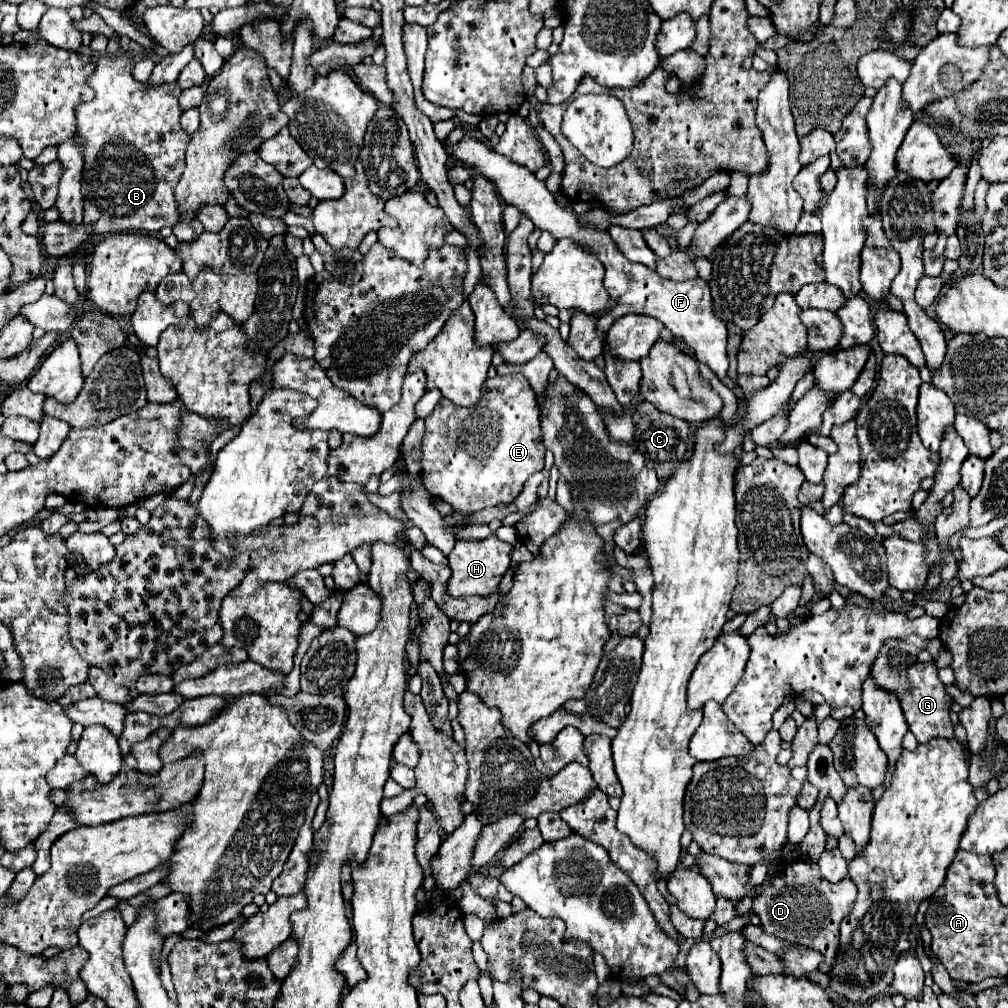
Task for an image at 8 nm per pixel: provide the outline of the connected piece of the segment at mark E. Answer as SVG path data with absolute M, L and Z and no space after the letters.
M494 376L492 382L484 382L482 398L472 408L452 406L446 398L440 398L432 414L424 418L426 430L420 442L422 448L422 470L420 478L426 490L448 502L454 510L468 510L468 514L498 506L510 504L520 494L524 482L538 470L544 468L544 442L540 432L540 408L534 400L534 390L526 378L516 376Z

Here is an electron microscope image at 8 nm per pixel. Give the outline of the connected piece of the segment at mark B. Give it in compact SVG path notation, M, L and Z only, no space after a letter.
M102 54L94 58L96 62L96 70L94 74L88 78L88 86L94 88L96 96L92 102L88 104L80 104L76 106L76 136L82 142L82 154L84 154L84 172L82 172L82 194L84 194L84 224L90 226L92 234L108 234L108 232L120 232L120 230L138 230L138 232L158 232L166 226L174 226L176 224L176 200L172 198L172 190L176 188L176 182L180 180L182 172L184 172L184 152L188 146L188 134L180 128L180 84L172 82L168 86L156 86L156 90L144 90L144 84L136 82L132 78L132 66L136 62L134 56L110 56L110 54Z

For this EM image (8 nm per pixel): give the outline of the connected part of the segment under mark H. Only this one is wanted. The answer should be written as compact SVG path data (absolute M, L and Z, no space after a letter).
M488 536L480 542L468 542L468 540L456 542L454 550L448 556L450 570L452 570L452 578L446 586L448 596L452 596L452 598L462 598L462 596L472 596L472 594L490 596L490 594L498 592L498 584L500 584L504 572L512 566L510 554L512 554L512 546L498 540L498 536Z

